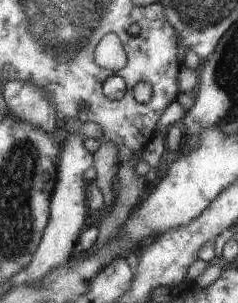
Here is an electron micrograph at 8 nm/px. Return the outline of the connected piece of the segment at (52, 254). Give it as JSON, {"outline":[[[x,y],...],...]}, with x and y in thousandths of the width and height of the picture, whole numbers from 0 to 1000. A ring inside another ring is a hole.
{"outline":[[[303,432],[273,469],[256,508],[244,614],[223,653],[214,693],[223,713],[210,723],[210,746],[193,759],[189,789],[176,792],[155,842],[143,845],[143,865],[126,871],[101,901],[71,911],[67,937],[160,937],[160,931],[176,931],[227,891],[286,878],[336,815],[353,746],[361,746],[370,706],[378,706],[378,693],[370,693],[370,617],[378,601],[361,591],[361,568],[399,551],[403,541],[399,508],[361,488],[361,462],[366,455],[353,455],[345,442],[311,442]]]}

